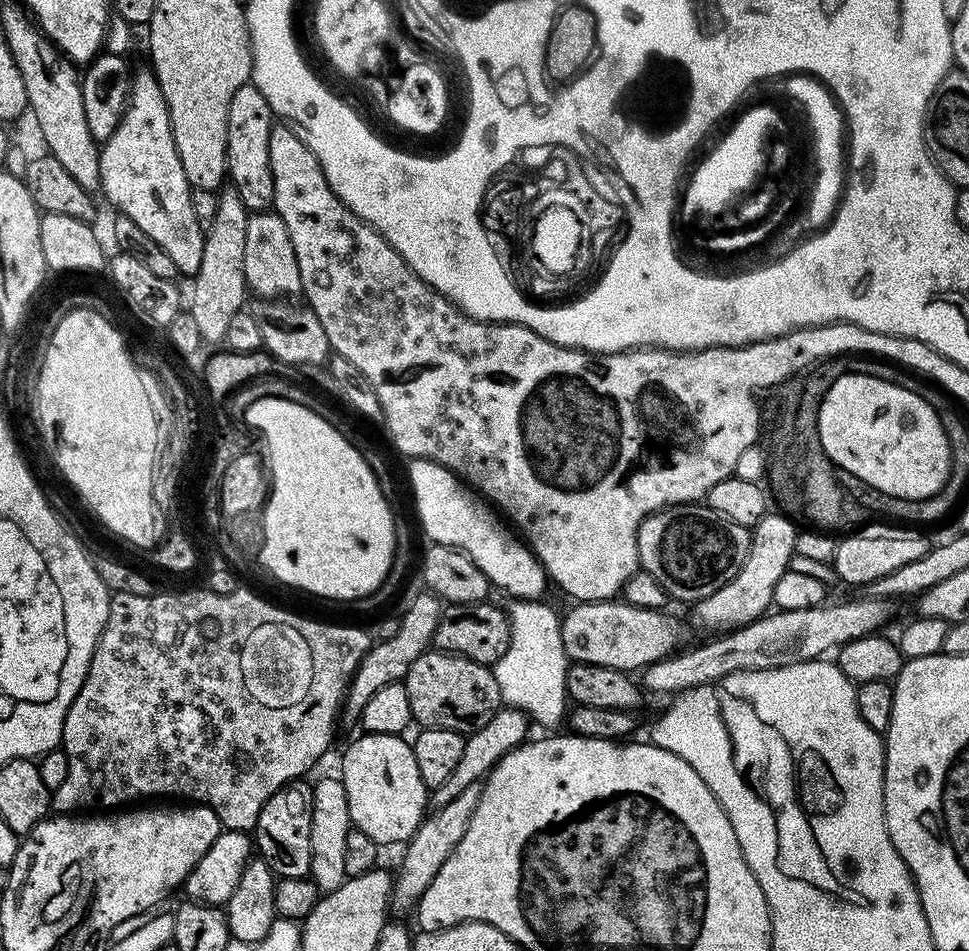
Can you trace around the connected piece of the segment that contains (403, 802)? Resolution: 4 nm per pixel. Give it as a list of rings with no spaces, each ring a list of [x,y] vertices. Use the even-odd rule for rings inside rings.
[[[360,734],[345,750],[338,772],[339,779],[344,782],[352,826],[362,830],[362,834],[370,834],[381,846],[403,845],[411,840],[430,804],[430,790],[422,782],[422,774],[418,774],[414,750],[404,739],[403,735]]]

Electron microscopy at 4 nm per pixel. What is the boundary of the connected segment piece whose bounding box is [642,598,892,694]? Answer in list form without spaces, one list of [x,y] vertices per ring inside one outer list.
[[[863,599],[850,600],[846,604],[825,602],[819,608],[810,610],[769,611],[744,628],[733,628],[732,631],[715,638],[705,639],[708,641],[697,648],[685,647],[658,662],[649,664],[642,672],[643,687],[647,691],[649,688],[652,692],[679,694],[698,686],[714,684],[735,672],[785,668],[807,660],[827,657],[846,642],[854,638],[871,636],[877,630],[883,629],[880,627],[891,618],[892,608],[888,605],[891,603],[887,599]]]

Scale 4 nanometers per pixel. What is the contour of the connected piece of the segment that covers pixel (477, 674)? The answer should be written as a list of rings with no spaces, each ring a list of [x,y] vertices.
[[[429,650],[421,654],[418,662],[410,666],[402,683],[410,697],[413,721],[420,728],[454,730],[471,734],[482,730],[500,707],[502,701],[493,669],[470,658],[456,656],[453,652]]]

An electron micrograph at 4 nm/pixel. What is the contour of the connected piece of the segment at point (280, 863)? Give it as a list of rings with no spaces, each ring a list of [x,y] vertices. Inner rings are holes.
[[[301,778],[284,784],[262,806],[262,814],[258,814],[258,822],[254,829],[254,848],[259,859],[266,863],[276,873],[277,877],[302,878],[310,873],[310,818],[312,817],[312,790],[313,785],[307,784],[307,779]]]

